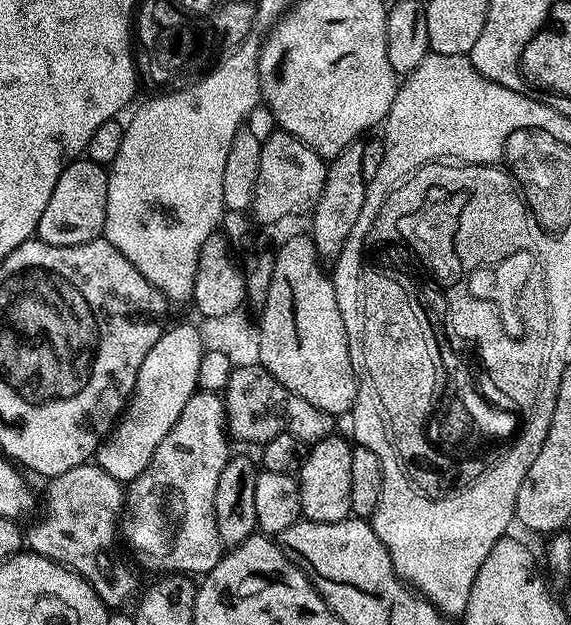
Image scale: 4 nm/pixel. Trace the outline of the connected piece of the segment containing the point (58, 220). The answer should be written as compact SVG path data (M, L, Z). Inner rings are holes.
M86 157L74 159L61 177L57 177L57 185L53 185L45 213L41 213L37 238L49 245L85 245L100 238L105 225L107 173L104 164L94 163Z

